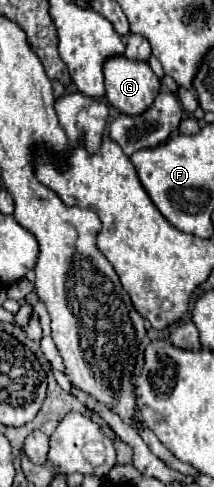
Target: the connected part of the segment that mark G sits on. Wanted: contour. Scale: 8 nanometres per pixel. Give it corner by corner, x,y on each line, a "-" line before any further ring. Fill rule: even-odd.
115,56
105,62
105,90
113,108
127,116
143,114
159,94
159,78
147,62

